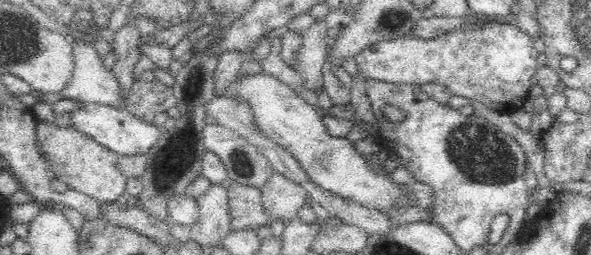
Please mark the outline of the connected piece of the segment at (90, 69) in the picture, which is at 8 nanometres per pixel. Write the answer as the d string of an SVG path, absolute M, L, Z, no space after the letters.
M71 41L73 46L73 73L69 85L60 94L65 99L76 99L85 104L109 105L125 109L123 90L103 65L94 44Z

